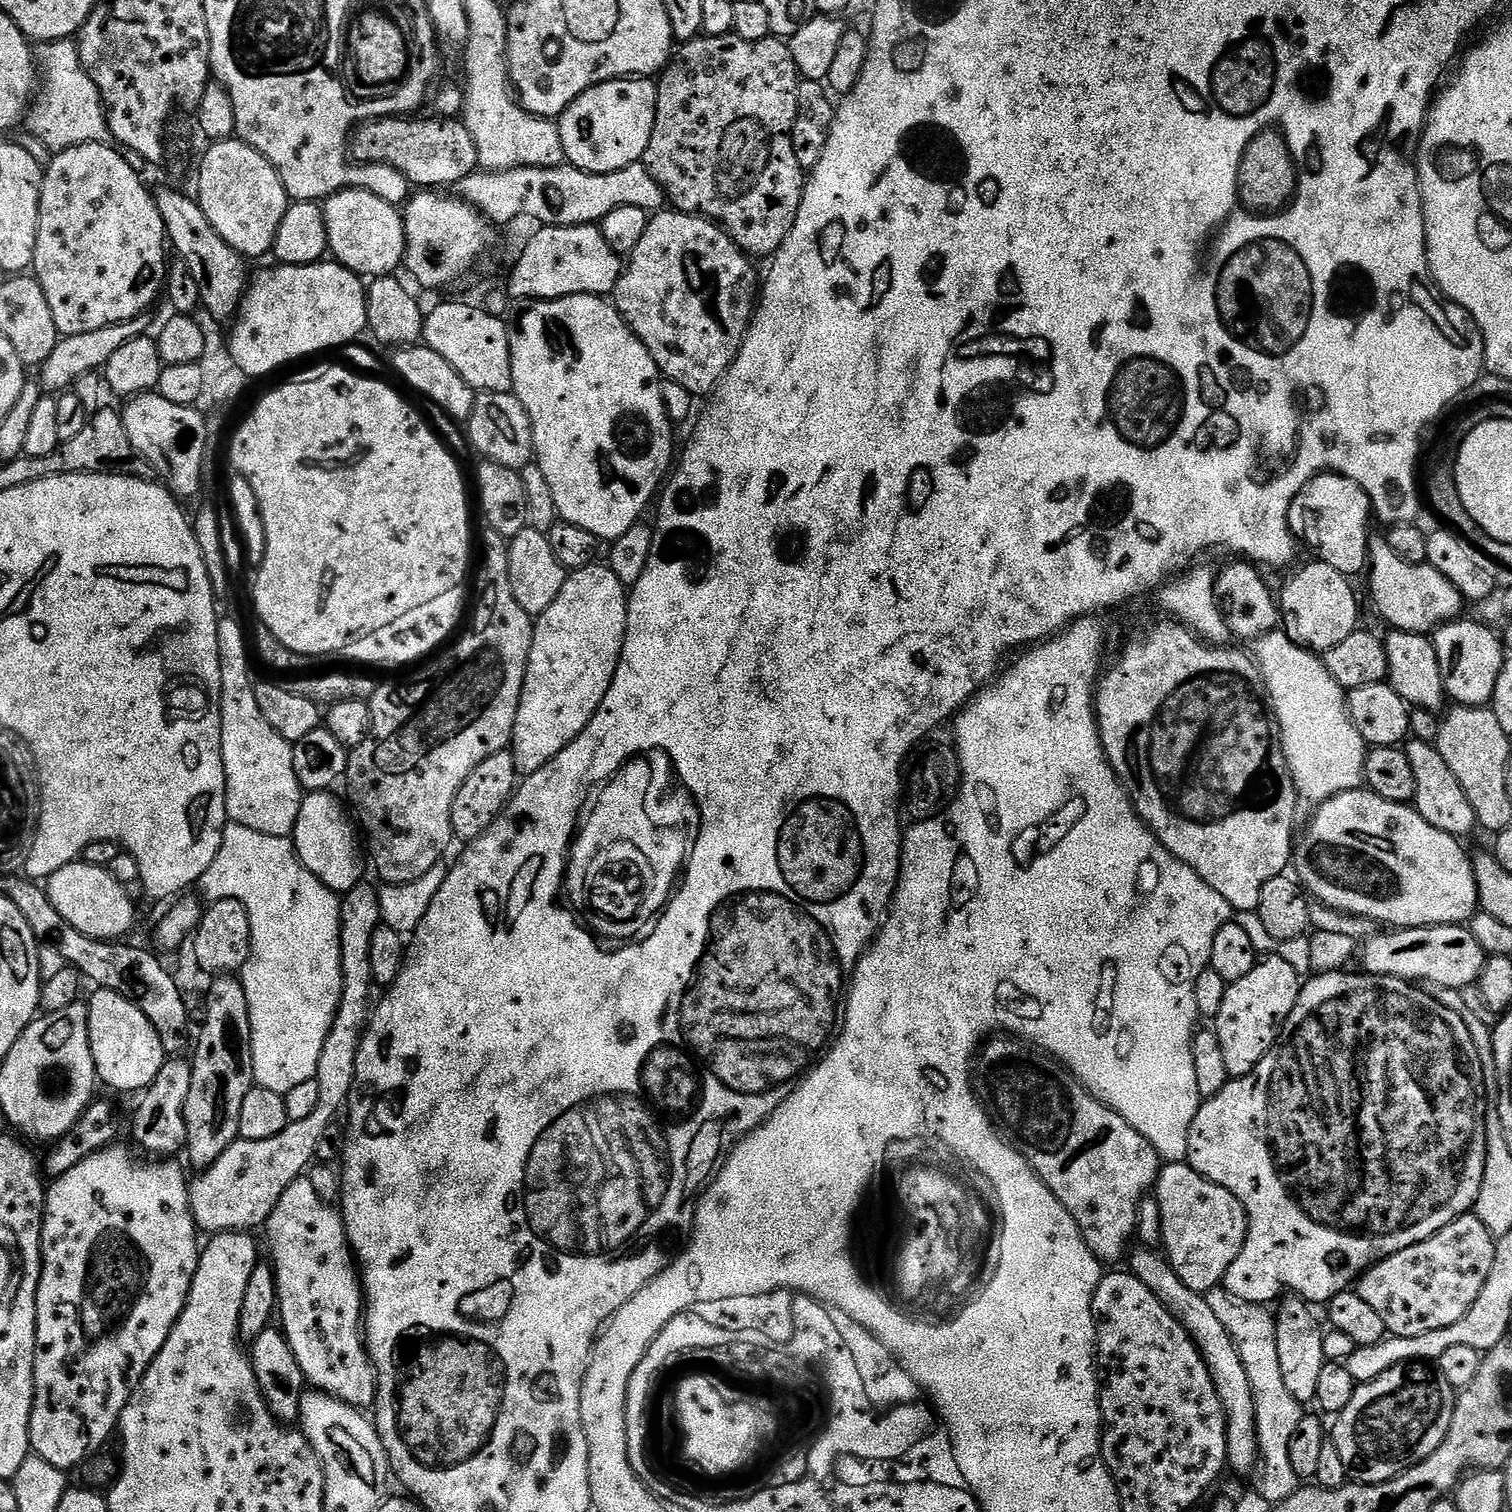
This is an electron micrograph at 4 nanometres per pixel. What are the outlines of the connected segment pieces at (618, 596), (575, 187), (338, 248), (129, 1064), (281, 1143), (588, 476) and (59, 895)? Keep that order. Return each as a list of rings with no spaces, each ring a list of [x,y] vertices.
[[[600,562],[590,568],[575,569],[562,586],[562,594],[554,598],[550,610],[535,617],[530,658],[518,702],[518,714],[514,718],[510,745],[517,773],[527,774],[542,770],[546,762],[553,760],[563,748],[574,742],[574,738],[578,738],[578,734],[582,734],[582,730],[586,730],[590,718],[594,718],[598,706],[602,706],[602,698],[606,698],[606,690],[610,690],[610,682],[614,682],[627,625],[626,586],[618,582],[618,574],[614,574],[612,568]]]
[[[570,163],[556,168],[511,168],[501,172],[477,170],[454,186],[455,195],[474,206],[493,225],[512,224],[519,216],[529,216],[540,226],[565,228],[579,224],[599,225],[618,206],[638,206],[655,214],[665,207],[664,188],[654,182],[644,163],[631,164],[613,172],[583,172]]]
[[[343,188],[323,201],[324,217],[326,218],[326,238],[328,239],[328,252],[333,256],[335,263],[349,268],[361,278],[375,278],[378,276],[391,276],[404,262],[406,250],[406,230],[401,209],[395,204],[378,198],[378,194],[367,192],[361,188]]]
[[[103,990],[93,991],[88,1005],[88,1037],[90,1050],[94,1054],[96,1075],[101,1085],[109,1084],[120,1092],[139,1093],[149,1088],[158,1078],[158,1070],[162,1070],[166,1053],[158,1038],[158,1030],[134,1006],[134,1002],[126,1002],[122,994],[114,994]]]
[[[361,882],[355,888],[343,893],[340,901],[340,957],[342,958],[342,992],[340,994],[340,1005],[336,1011],[336,1017],[332,1023],[330,1034],[326,1034],[326,1042],[322,1046],[322,1058],[318,1058],[318,1070],[314,1074],[314,1079],[318,1082],[318,1107],[313,1110],[307,1118],[301,1120],[293,1120],[287,1124],[282,1130],[282,1134],[274,1134],[274,1138],[266,1138],[265,1140],[236,1140],[227,1148],[222,1154],[222,1158],[218,1158],[211,1164],[210,1167],[203,1169],[199,1173],[200,1176],[197,1180],[191,1181],[188,1189],[188,1201],[192,1207],[192,1217],[196,1220],[197,1229],[201,1233],[208,1232],[207,1234],[215,1234],[217,1232],[248,1232],[259,1226],[267,1225],[270,1214],[274,1210],[274,1206],[278,1202],[278,1198],[282,1198],[282,1194],[289,1188],[295,1180],[301,1179],[309,1171],[310,1165],[316,1160],[316,1151],[318,1150],[318,1141],[322,1139],[322,1133],[328,1129],[330,1125],[337,1119],[336,1115],[341,1115],[342,1109],[347,1105],[353,1090],[352,1084],[356,1081],[356,1059],[358,1058],[358,1050],[360,1049],[361,1035],[370,1019],[370,1003],[368,1004],[368,995],[374,991],[372,982],[372,971],[370,970],[370,938],[374,938],[374,930],[382,923],[380,918],[380,894],[374,887],[371,888],[368,882]]]
[[[567,296],[557,300],[526,300],[517,308],[520,309],[517,310],[516,317],[507,321],[512,359],[512,392],[522,402],[530,418],[534,463],[542,470],[546,483],[550,485],[559,519],[565,524],[582,526],[582,530],[590,530],[590,534],[597,536],[601,542],[622,538],[622,534],[626,534],[630,526],[641,523],[643,516],[640,515],[647,510],[651,500],[653,503],[674,464],[674,456],[672,460],[674,425],[666,414],[666,406],[662,402],[660,389],[662,377],[658,366],[654,358],[650,358],[650,350],[646,350],[643,342],[633,334],[632,327],[620,317],[615,303],[607,299],[598,296]]]
[[[83,862],[62,866],[46,881],[48,901],[74,926],[95,940],[119,941],[136,924],[136,908],[128,897],[129,889],[118,883],[107,868],[90,866]]]

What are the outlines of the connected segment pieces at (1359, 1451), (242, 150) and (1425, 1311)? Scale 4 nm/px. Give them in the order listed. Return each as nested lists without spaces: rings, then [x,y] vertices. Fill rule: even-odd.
[[[1424,1362],[1399,1364],[1386,1370],[1377,1380],[1357,1387],[1354,1398],[1350,1398],[1350,1406],[1342,1410],[1336,1417],[1336,1425],[1331,1425],[1331,1443],[1338,1446],[1338,1454],[1342,1454],[1342,1466],[1346,1466],[1349,1477],[1358,1484],[1381,1484],[1402,1475],[1407,1468],[1420,1464],[1446,1438],[1452,1421],[1454,1407],[1454,1390],[1446,1378],[1435,1367]]]
[[[239,138],[217,140],[207,145],[208,153],[199,157],[200,177],[196,180],[195,199],[200,201],[202,214],[210,218],[210,226],[218,230],[218,234],[245,258],[251,256],[268,256],[274,246],[274,238],[278,234],[278,226],[282,226],[282,218],[286,214],[290,197],[282,186],[282,178],[277,174],[276,167],[258,150],[244,143]]]
[[[1474,1215],[1459,1216],[1450,1226],[1438,1230],[1426,1242],[1418,1242],[1414,1246],[1406,1246],[1406,1250],[1398,1250],[1398,1254],[1390,1254],[1385,1260],[1372,1265],[1355,1285],[1354,1291],[1360,1295],[1362,1302],[1367,1302],[1378,1313],[1384,1323],[1385,1333],[1402,1338],[1414,1338],[1418,1334],[1426,1334],[1430,1330],[1442,1330],[1446,1326],[1454,1326],[1470,1306],[1474,1306],[1478,1294],[1482,1294],[1482,1286],[1486,1286],[1486,1278],[1490,1278],[1490,1270],[1494,1266],[1497,1237],[1492,1235],[1486,1226]]]

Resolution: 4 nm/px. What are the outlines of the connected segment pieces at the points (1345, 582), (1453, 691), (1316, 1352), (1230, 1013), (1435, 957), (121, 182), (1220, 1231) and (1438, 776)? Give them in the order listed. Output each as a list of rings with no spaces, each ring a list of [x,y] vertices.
[[[1312,560],[1296,573],[1278,596],[1285,632],[1297,645],[1309,651],[1325,652],[1357,631],[1360,608],[1349,577],[1319,560]]]
[[[1457,618],[1440,625],[1431,633],[1442,670],[1444,691],[1449,701],[1466,708],[1482,708],[1491,705],[1494,686],[1498,686],[1498,674],[1506,659],[1505,641],[1495,636],[1484,624],[1476,620]]]
[[[1284,1298],[1275,1309],[1276,1341],[1278,1342],[1278,1366],[1282,1366],[1282,1382],[1286,1382],[1286,1390],[1294,1394],[1294,1398],[1302,1406],[1311,1405],[1318,1394],[1318,1377],[1322,1374],[1326,1363],[1322,1354],[1322,1342],[1325,1329],[1316,1325],[1312,1317],[1313,1309],[1308,1301],[1299,1298]]]
[[[1271,954],[1257,959],[1254,970],[1246,978],[1228,985],[1226,998],[1222,998],[1222,1010],[1218,1010],[1214,1031],[1222,1042],[1222,1055],[1226,1058],[1229,1077],[1248,1076],[1266,1058],[1266,1054],[1280,1039],[1280,1029],[1288,1020],[1300,997],[1302,977],[1289,962]]]
[[[1435,924],[1429,928],[1397,928],[1378,932],[1363,941],[1358,956],[1358,960],[1360,958],[1364,963],[1363,971],[1369,976],[1393,976],[1409,982],[1429,980],[1440,986],[1467,990],[1479,981],[1484,969],[1486,953],[1482,946],[1478,946],[1478,938],[1474,938],[1466,926]]]
[[[83,144],[82,146],[74,146],[68,148],[64,152],[57,152],[51,157],[52,161],[47,161],[44,168],[44,181],[40,187],[40,225],[38,226],[38,242],[34,250],[34,262],[32,268],[38,283],[42,286],[42,290],[46,290],[46,302],[50,302],[50,314],[54,314],[54,326],[59,330],[61,337],[73,336],[74,334],[90,334],[90,330],[102,330],[111,324],[121,324],[127,320],[135,320],[138,316],[143,316],[149,310],[148,307],[155,302],[156,299],[161,299],[162,289],[164,287],[164,278],[166,275],[166,255],[164,256],[164,248],[166,249],[166,233],[164,231],[164,223],[162,222],[162,214],[158,214],[158,206],[156,205],[156,197],[153,189],[147,188],[144,185],[144,180],[140,177],[141,173],[134,166],[130,166],[130,162],[126,162],[124,152],[119,147],[112,144]]]
[[[1187,1162],[1165,1163],[1156,1177],[1154,1195],[1162,1214],[1162,1252],[1190,1290],[1212,1291],[1238,1258],[1248,1233],[1248,1215],[1242,1202],[1222,1186],[1198,1174]]]
[[[1409,739],[1403,745],[1406,758],[1410,758],[1410,767],[1414,770],[1414,782],[1416,783],[1416,798],[1414,807],[1434,830],[1442,830],[1442,834],[1450,834],[1457,838],[1465,838],[1472,831],[1477,831],[1476,815],[1474,806],[1470,806],[1470,798],[1466,798],[1466,790],[1454,778],[1450,766],[1446,766],[1446,761],[1437,750],[1435,744],[1427,744],[1421,740]]]

